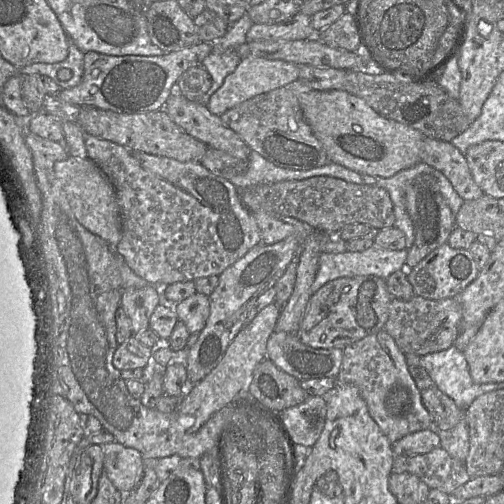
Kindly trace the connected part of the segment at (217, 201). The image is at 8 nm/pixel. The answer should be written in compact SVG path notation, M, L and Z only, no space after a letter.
M92 135L85 136L85 146L88 158L103 171L115 189L121 220L121 239L115 247L115 250L124 258L134 273L145 279L148 283L163 287L176 282L195 281L198 278L213 275L220 276L229 266L242 258L250 249L261 243L261 233L257 222L252 213L241 201L239 189L236 188L230 180L211 173L201 162L180 162L164 156L147 154Z

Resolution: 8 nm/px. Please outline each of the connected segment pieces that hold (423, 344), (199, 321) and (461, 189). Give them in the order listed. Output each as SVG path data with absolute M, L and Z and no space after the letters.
M415 295L408 301L392 299L384 329L404 354L424 356L451 347L460 332L461 322L462 308L458 297L430 300Z
M196 292L174 305L174 311L178 320L185 323L190 334L201 332L210 315L210 298Z
M426 137L421 150L421 162L443 173L464 201L477 199L484 194L473 180L464 154L450 142Z

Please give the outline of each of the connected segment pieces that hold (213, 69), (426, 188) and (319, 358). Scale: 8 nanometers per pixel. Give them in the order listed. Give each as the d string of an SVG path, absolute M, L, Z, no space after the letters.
M247 12L238 21L228 25L226 34L212 44L211 53L201 63L210 74L212 85L208 92L197 100L200 104L207 106L210 97L221 87L226 76L240 63L241 59L235 48L247 42L246 35L253 24Z
M422 174L413 179L405 190L405 206L415 227L415 240L408 250L405 269L413 268L430 252L447 243L455 225L455 215L441 195L436 179Z
M274 331L267 343L267 358L299 381L325 377L336 379L343 350L313 348L303 344L298 333Z

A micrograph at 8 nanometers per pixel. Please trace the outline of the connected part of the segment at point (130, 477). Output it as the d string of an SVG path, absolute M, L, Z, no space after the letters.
M116 441L100 446L107 477L120 492L129 493L143 475L144 459L141 453Z

